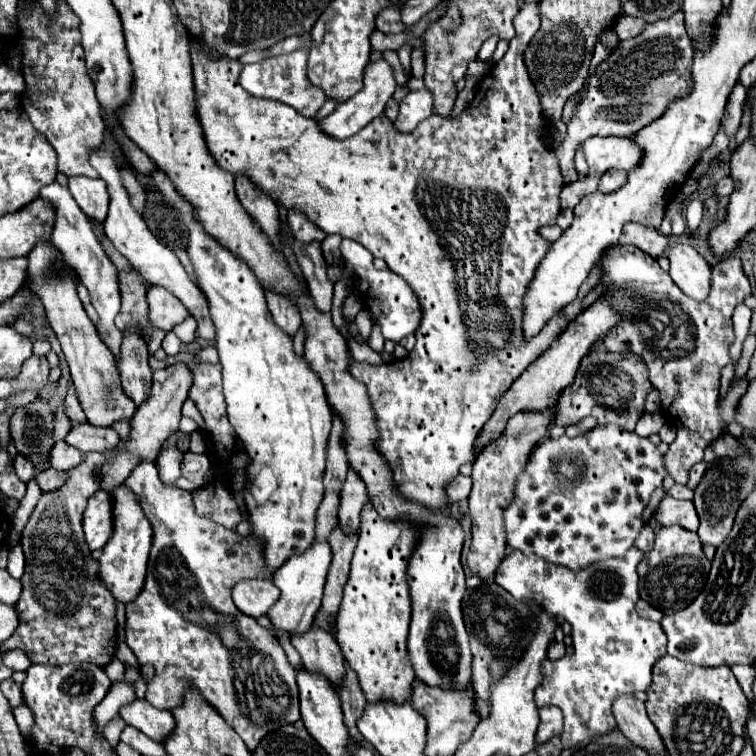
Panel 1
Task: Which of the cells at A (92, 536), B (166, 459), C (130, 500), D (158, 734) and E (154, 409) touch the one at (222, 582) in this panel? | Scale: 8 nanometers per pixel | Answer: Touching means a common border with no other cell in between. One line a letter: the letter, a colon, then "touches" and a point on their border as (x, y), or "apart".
A: apart
B: touches (159, 476)
C: touches (151, 537)
D: touches (155, 706)
E: touches (134, 467)

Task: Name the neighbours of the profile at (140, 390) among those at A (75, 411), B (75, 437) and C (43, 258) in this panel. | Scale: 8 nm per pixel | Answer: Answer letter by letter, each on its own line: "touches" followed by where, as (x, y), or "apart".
A: apart
B: apart
C: touches (126, 396)

